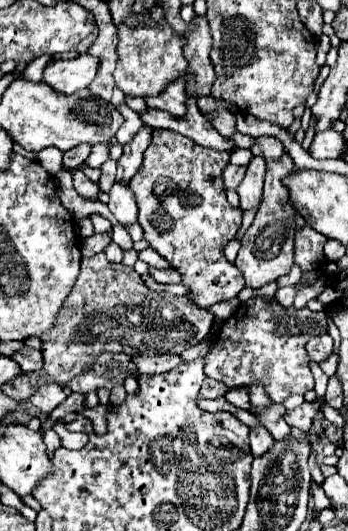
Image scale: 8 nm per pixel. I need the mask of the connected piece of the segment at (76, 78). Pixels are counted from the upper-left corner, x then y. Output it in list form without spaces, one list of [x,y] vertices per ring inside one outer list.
[[[83,53],[81,57],[71,61],[59,59],[47,63],[41,81],[57,93],[73,95],[75,91],[85,89],[95,79],[97,67],[99,67],[99,59],[91,57],[89,53]]]

